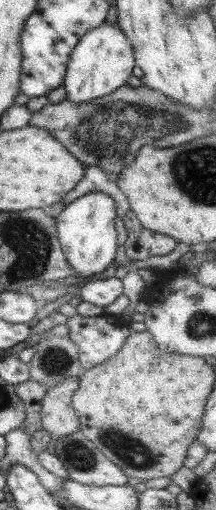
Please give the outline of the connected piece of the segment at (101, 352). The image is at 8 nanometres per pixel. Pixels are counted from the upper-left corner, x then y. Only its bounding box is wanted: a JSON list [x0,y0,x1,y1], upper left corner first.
[68,315,130,370]

